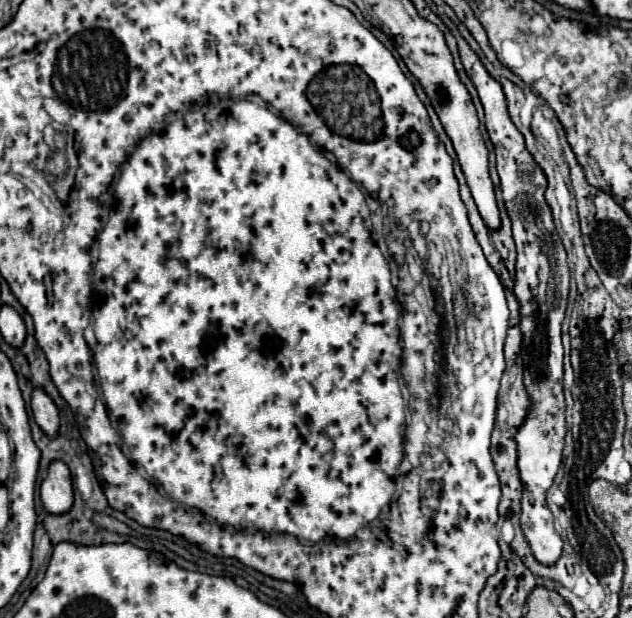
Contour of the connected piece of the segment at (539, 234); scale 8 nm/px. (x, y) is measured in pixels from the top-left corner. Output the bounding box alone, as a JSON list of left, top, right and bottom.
[459,44,569,564]

